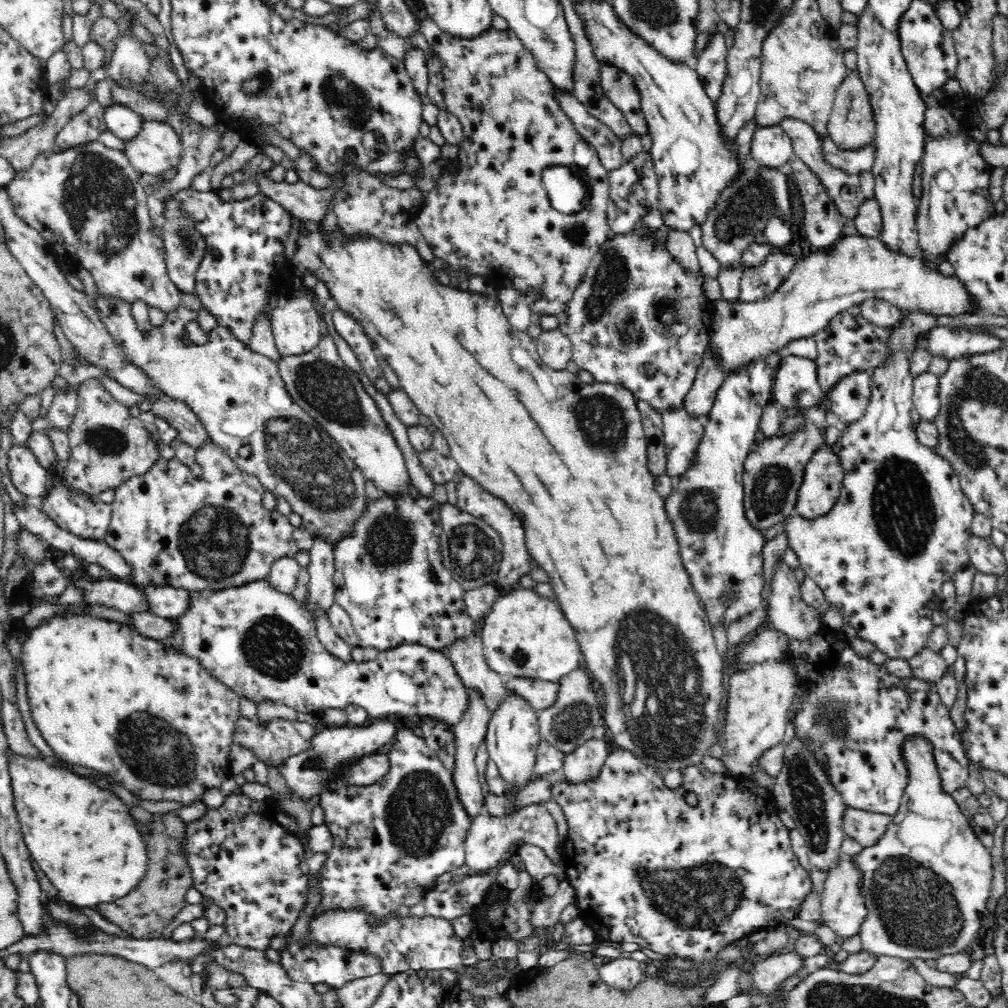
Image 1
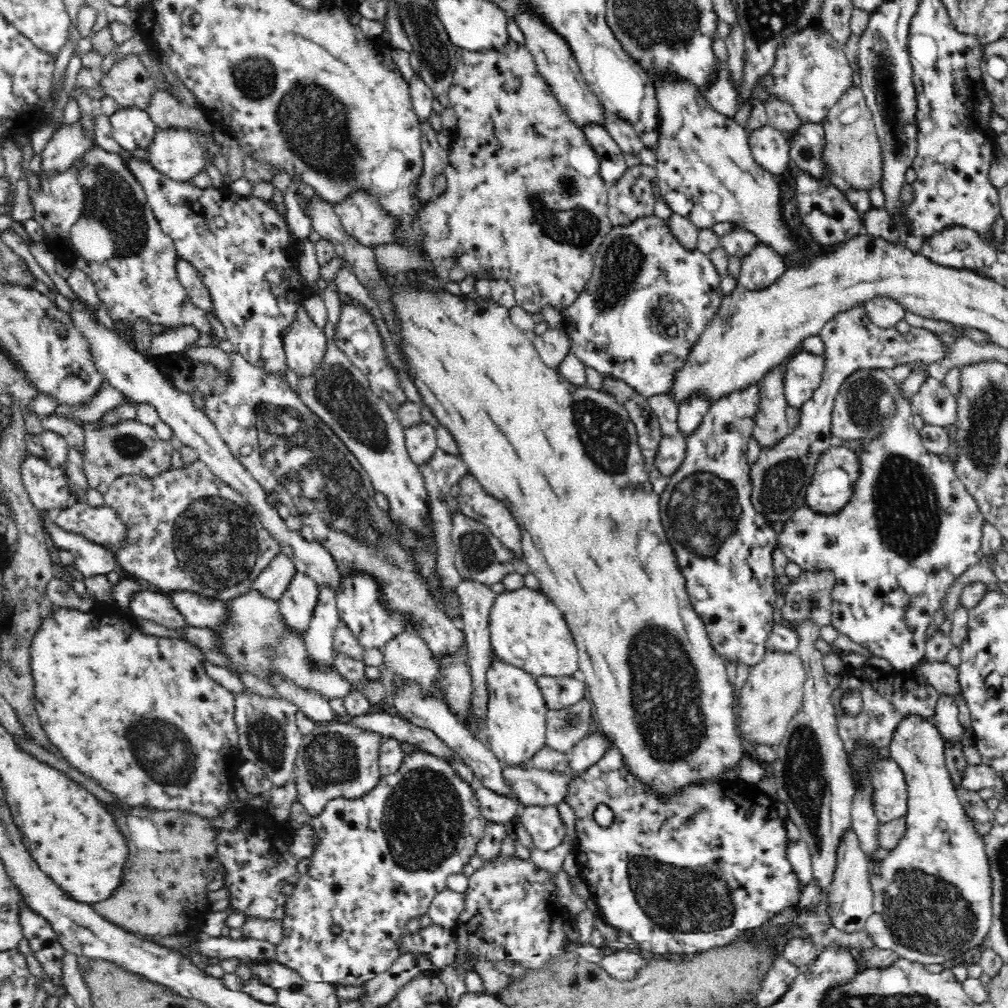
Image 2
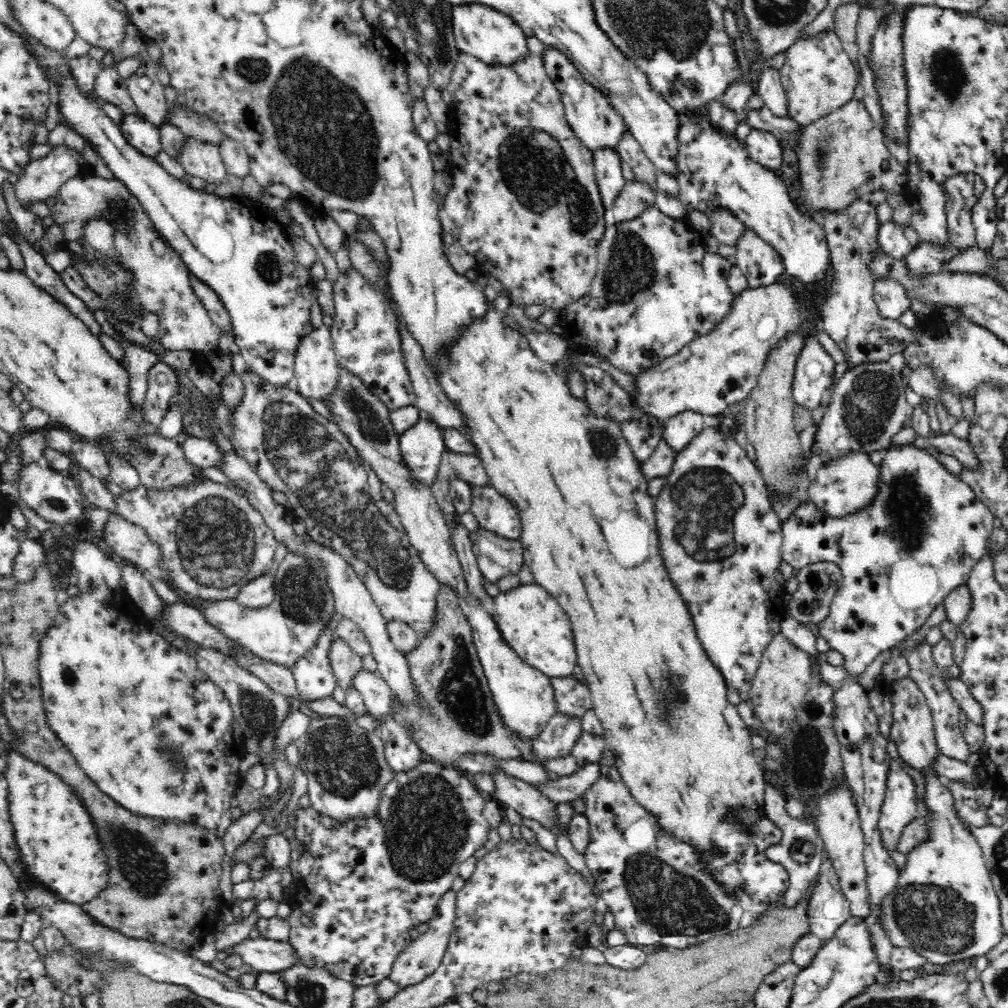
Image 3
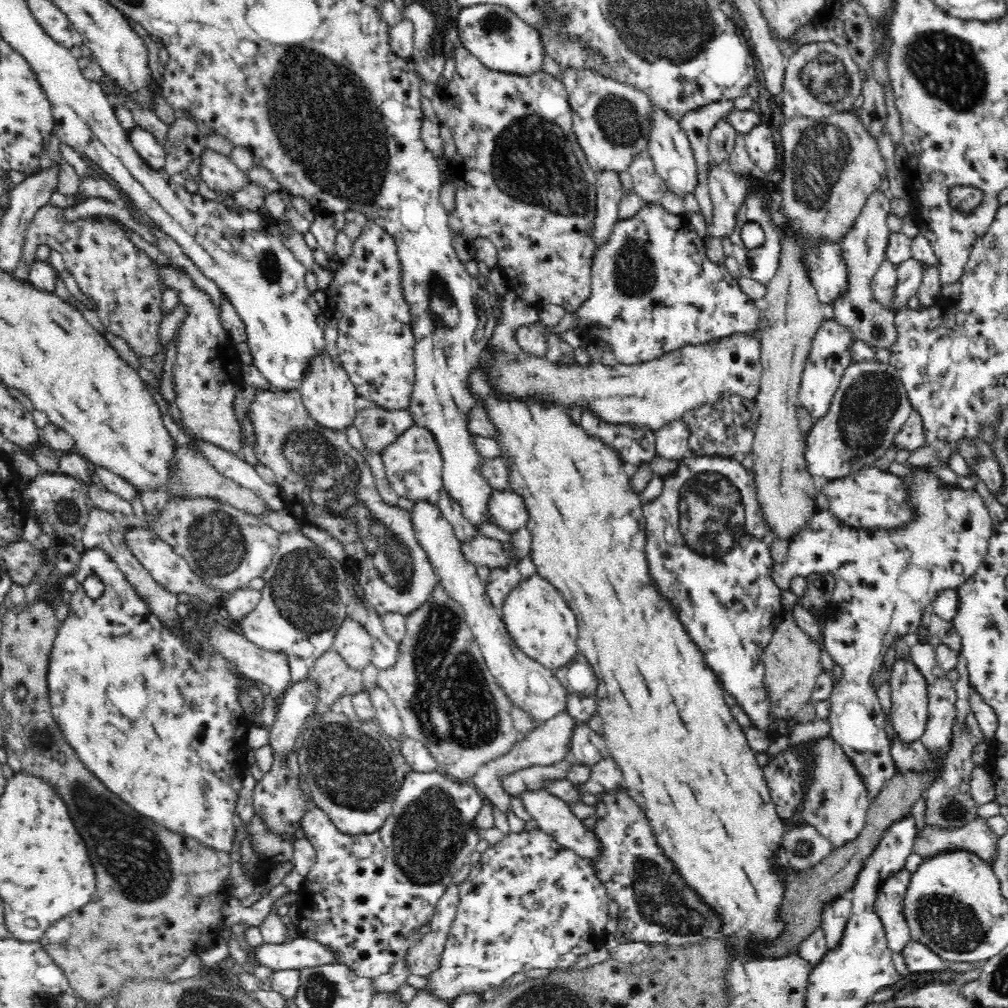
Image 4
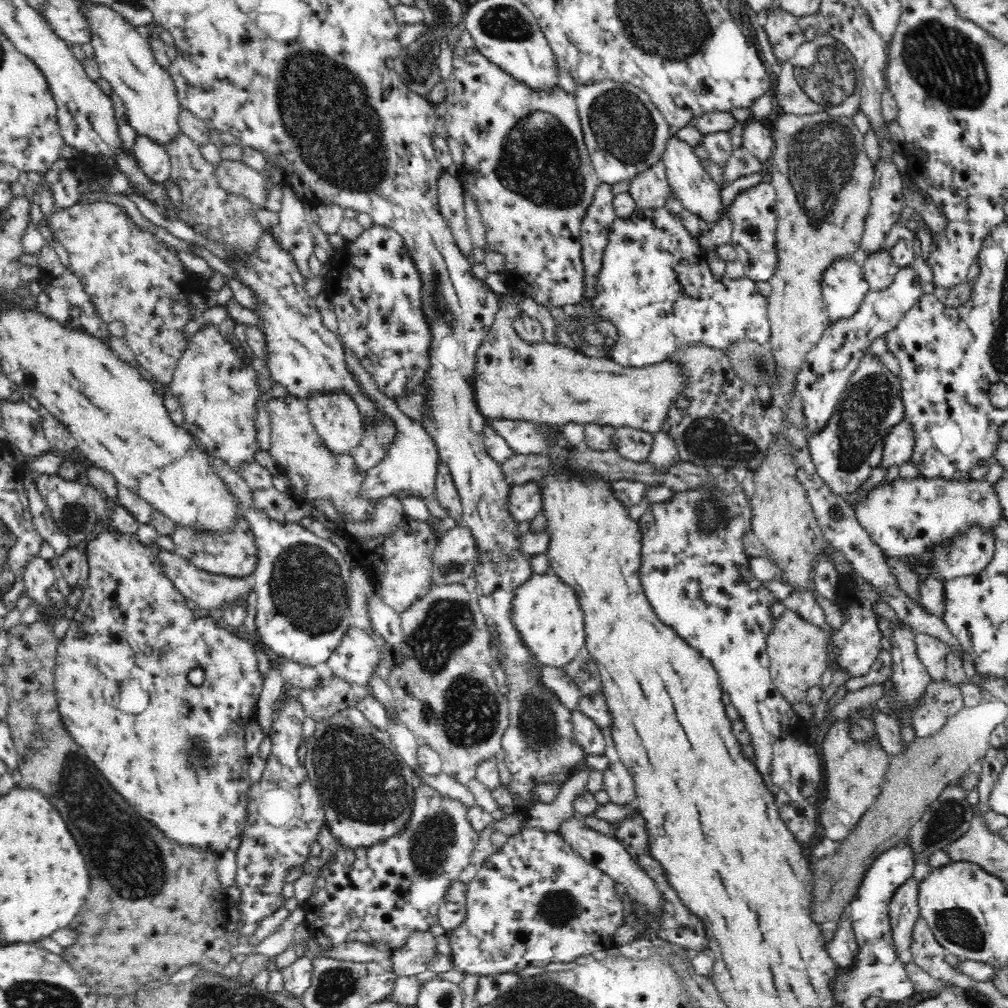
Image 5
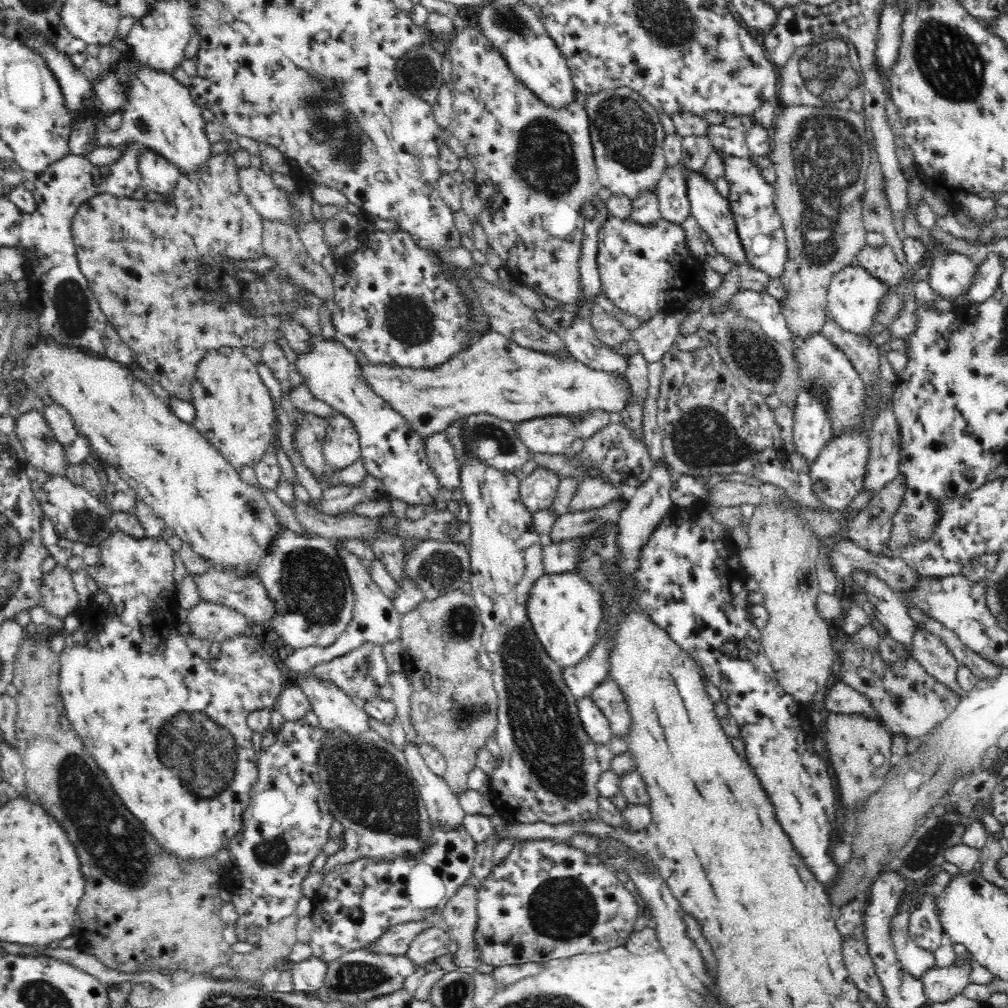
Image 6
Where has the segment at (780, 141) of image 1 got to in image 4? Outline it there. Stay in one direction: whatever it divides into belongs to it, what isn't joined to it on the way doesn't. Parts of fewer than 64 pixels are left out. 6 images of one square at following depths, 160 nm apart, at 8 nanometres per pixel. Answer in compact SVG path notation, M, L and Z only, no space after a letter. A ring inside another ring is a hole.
M763 122L743 134L745 145L761 175L770 172L776 165L776 146L772 130Z

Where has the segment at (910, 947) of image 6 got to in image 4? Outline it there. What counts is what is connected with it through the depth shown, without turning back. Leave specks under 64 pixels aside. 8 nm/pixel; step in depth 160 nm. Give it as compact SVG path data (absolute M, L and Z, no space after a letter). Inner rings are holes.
M907 868L890 876L884 882L876 900L876 913L882 919L888 946L898 954L901 954L908 942L912 941L910 923L904 915L904 896L910 886L911 878L912 872Z

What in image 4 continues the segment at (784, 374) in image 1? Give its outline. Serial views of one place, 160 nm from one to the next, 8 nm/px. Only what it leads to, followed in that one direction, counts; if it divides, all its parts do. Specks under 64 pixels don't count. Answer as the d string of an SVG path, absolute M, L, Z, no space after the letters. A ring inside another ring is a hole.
M831 315L822 323L819 332L816 332L799 388L799 401L814 420L822 418L829 411L842 376L844 376L846 368L853 363L852 343L856 340L857 337L853 330L838 323Z

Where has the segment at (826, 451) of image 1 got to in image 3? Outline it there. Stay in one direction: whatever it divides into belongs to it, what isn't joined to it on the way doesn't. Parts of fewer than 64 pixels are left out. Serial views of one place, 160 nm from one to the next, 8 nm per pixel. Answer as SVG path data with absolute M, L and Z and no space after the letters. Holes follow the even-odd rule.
M850 452L834 462L814 468L814 478L808 490L810 500L821 508L823 515L842 518L858 514L872 506L880 492L880 466L870 461L870 457L861 452Z

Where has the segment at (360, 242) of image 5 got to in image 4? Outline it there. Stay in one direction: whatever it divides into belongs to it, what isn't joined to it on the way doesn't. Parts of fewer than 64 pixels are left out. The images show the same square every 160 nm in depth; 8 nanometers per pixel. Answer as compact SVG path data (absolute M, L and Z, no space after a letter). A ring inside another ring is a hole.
M367 219L360 236L353 241L352 254L344 260L339 260L339 267L332 273L332 282L325 293L330 300L337 300L333 317L338 320L336 346L342 368L354 383L358 396L385 409L393 411L407 409L411 403L415 382L414 344L416 344L416 338L412 328L410 305L404 295L402 265L400 265L398 245L394 241L394 236L376 221Z

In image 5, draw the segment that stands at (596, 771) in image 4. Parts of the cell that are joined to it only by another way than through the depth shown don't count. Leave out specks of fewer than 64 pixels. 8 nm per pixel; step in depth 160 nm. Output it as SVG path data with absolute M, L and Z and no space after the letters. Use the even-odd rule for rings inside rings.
M622 761L615 762L604 772L604 790L612 803L631 805L636 800L632 773Z

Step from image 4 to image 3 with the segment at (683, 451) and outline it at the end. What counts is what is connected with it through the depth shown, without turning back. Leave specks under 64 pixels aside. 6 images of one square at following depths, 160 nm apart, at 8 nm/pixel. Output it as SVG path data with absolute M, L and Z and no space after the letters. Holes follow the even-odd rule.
M690 411L673 416L662 426L661 440L678 453L704 430L705 420L705 415Z

